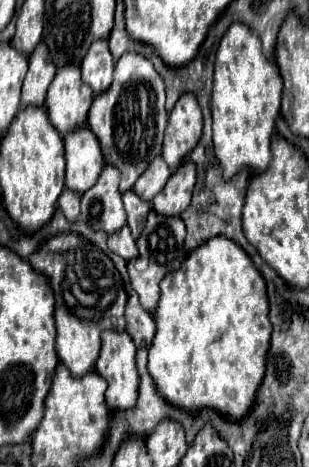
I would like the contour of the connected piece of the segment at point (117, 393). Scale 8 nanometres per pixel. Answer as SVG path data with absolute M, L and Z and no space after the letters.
M104 332L96 372L108 382L106 404L110 410L128 410L138 400L136 346L126 332Z

